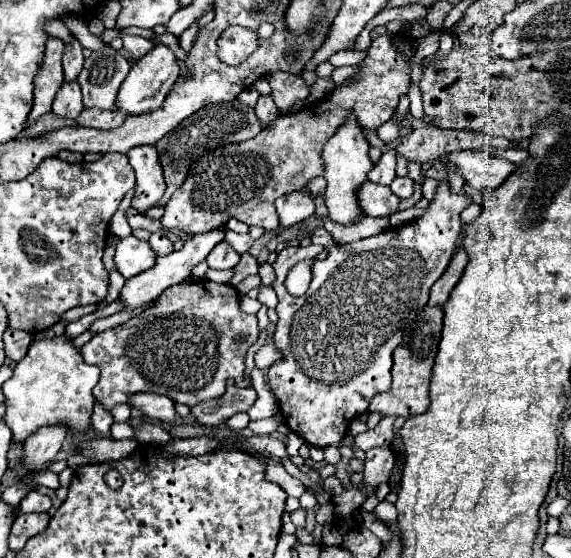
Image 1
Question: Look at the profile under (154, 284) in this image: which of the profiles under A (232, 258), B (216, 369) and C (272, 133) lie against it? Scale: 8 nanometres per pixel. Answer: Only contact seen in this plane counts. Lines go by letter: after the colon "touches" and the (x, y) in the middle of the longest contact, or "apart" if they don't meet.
A: touches (213, 247)
B: touches (167, 288)
C: touches (207, 230)

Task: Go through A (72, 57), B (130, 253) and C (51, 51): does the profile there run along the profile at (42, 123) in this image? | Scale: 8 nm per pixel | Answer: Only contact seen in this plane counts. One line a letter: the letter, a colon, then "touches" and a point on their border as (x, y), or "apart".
A: apart
B: apart
C: touches (39, 116)

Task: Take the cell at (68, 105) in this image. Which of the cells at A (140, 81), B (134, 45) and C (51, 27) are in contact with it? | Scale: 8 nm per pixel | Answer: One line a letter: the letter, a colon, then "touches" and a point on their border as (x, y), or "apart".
A: apart
B: apart
C: apart

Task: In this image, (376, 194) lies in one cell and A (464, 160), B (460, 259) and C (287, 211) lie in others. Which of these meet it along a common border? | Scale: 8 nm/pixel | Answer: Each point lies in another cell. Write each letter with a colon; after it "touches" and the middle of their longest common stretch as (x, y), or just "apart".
A: apart
B: apart
C: apart

